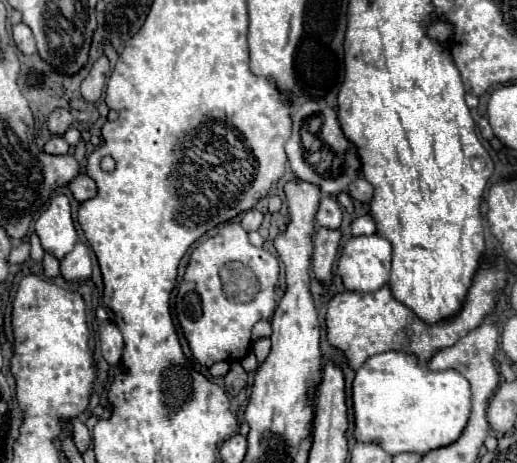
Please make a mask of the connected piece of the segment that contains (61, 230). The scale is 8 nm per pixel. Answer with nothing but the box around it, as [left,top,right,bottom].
[35,195,77,259]

